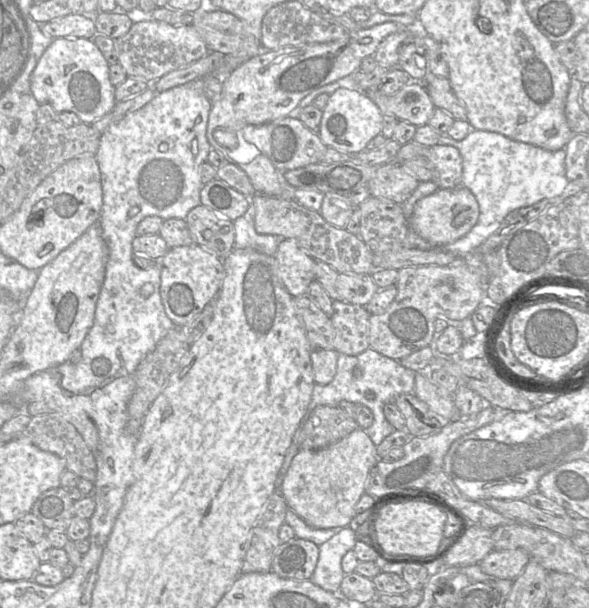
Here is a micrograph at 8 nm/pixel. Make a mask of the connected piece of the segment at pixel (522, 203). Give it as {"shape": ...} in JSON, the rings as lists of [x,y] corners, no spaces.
{"shape":[[[473,129],[460,141],[442,134],[437,145],[451,145],[459,150],[463,160],[460,186],[468,188],[476,197],[480,209],[478,222],[466,235],[444,247],[432,246],[410,229],[406,237],[406,248],[444,248],[458,258],[470,257],[473,251],[499,228],[510,212],[560,195],[569,182],[565,174],[565,149],[547,151],[512,140],[497,132],[477,129]]]}

